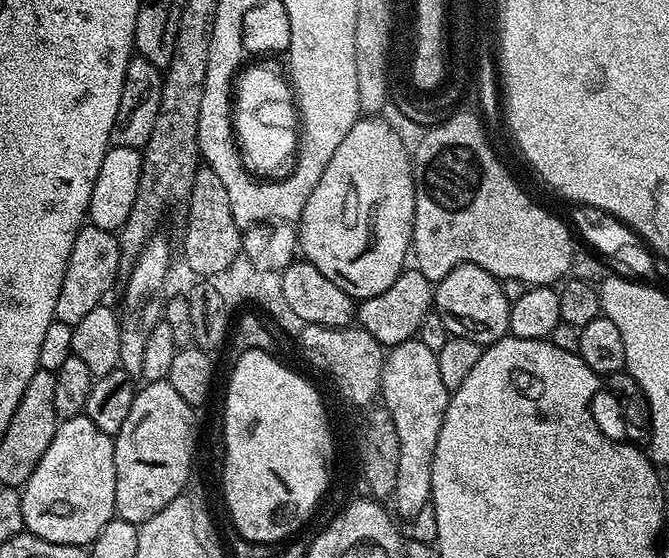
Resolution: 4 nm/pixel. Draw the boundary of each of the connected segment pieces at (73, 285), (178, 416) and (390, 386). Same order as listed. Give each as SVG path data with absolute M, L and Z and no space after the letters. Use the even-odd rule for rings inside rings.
M85 223L74 238L74 250L66 262L66 274L62 278L62 290L58 290L56 319L67 324L77 324L94 310L94 306L105 303L108 291L116 284L116 275L121 275L120 238L117 233L107 232L92 223Z
M167 380L143 385L130 406L130 415L114 437L116 516L134 525L145 524L162 506L174 502L189 484L184 480L186 453L192 445L192 421L197 413Z
M419 338L393 344L384 357L381 370L382 386L388 395L388 402L396 416L400 430L398 443L398 486L394 486L391 503L396 503L394 512L401 521L411 522L422 506L432 499L432 467L434 446L438 446L438 430L442 430L442 418L446 414L449 392L442 386L438 375L438 358L434 350L422 346Z

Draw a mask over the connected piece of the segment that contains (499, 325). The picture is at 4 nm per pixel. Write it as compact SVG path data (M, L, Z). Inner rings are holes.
M460 264L434 288L434 311L446 322L449 336L470 338L485 346L509 335L508 310L510 303L502 292L501 281L473 264Z

